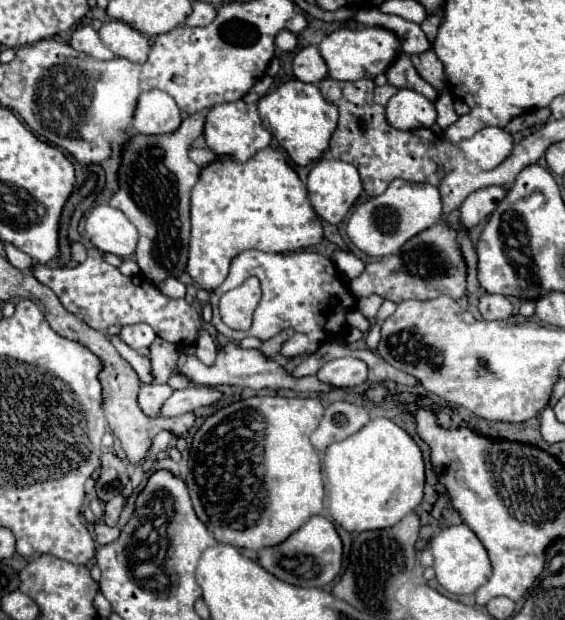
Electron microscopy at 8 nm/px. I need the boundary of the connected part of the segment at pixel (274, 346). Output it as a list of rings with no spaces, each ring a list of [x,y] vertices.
[[[289,328],[289,330],[283,330],[281,334],[277,334],[277,336],[269,338],[269,340],[265,340],[263,346],[261,346],[261,352],[267,354],[267,356],[275,356],[275,354],[281,350],[283,342],[287,342],[287,340],[291,338],[291,334],[293,334],[293,330]]]

